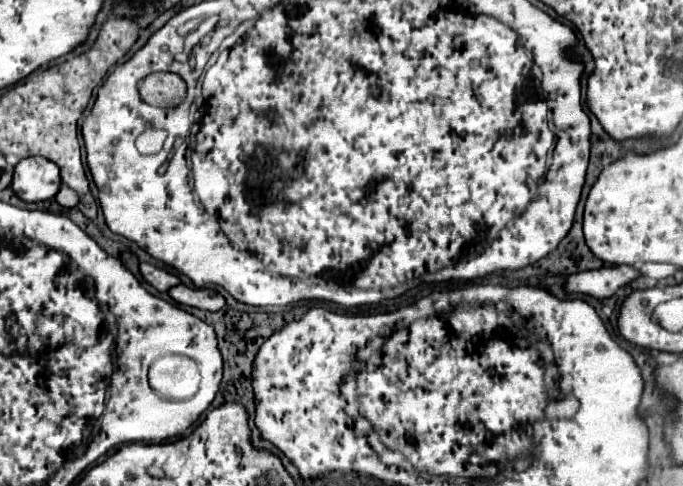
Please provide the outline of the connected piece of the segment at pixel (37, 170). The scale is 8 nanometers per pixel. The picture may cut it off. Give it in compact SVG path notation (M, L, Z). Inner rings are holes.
M42 156L24 158L16 164L12 188L24 202L52 200L58 194L60 184L60 168Z

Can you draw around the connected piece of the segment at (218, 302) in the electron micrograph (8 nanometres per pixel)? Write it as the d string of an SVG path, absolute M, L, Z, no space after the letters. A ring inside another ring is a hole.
M184 284L174 286L170 292L170 298L174 298L178 304L200 308L200 310L210 310L218 312L226 306L226 300L222 294L210 290L210 288L188 288Z

